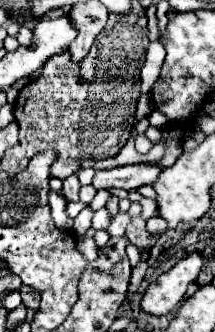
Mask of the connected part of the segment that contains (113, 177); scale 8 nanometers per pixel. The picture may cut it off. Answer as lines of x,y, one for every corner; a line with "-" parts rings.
130,164
130,166
118,166
110,170
98,170
94,174
92,186
96,190
104,188
124,188
124,190
136,190
144,184
152,184
160,174
160,168
154,164

